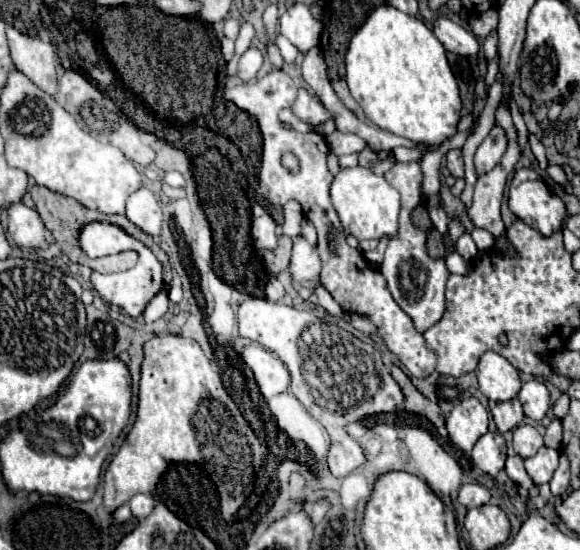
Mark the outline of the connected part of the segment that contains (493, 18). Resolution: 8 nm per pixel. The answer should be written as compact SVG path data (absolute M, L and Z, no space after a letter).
M490 8L490 10L486 10L486 12L478 14L478 16L472 16L468 20L468 24L470 24L472 32L478 38L486 38L496 28L496 24L498 24L498 12L496 12L496 8Z

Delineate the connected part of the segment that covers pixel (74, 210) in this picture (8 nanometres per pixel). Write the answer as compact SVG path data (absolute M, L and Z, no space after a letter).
M34 186L34 188L30 190L30 194L32 194L32 200L36 202L36 210L38 210L40 218L44 220L44 226L50 230L50 234L52 234L52 236L56 238L56 242L60 244L62 252L64 252L72 262L78 262L78 264L88 266L88 260L90 260L90 258L82 252L82 248L80 248L80 244L78 244L78 234L80 234L82 226L86 226L88 222L116 224L116 226L120 226L124 232L128 232L132 238L136 238L136 240L140 240L144 246L152 248L152 252L156 252L156 258L160 260L160 264L162 264L162 268L164 268L164 282L170 284L172 274L170 274L170 262L168 262L168 256L166 256L166 254L160 250L160 246L152 240L152 236L148 236L148 234L144 234L142 230L138 230L126 216L108 216L108 214L102 214L102 212L96 212L96 210L90 210L90 208L84 208L84 206L82 206L80 202L76 202L74 198L62 196L62 194L52 192L52 190L44 188L44 186Z

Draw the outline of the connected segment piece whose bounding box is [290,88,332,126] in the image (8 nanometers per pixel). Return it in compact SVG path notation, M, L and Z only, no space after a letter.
M298 88L298 96L296 96L294 104L290 106L290 110L294 112L296 118L300 118L300 120L304 120L304 122L308 122L312 126L322 124L322 122L330 120L330 116L332 116L324 108L324 104L316 96L312 96L306 88Z

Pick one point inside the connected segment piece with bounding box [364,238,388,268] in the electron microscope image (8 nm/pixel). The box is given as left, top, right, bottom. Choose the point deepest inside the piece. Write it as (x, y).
(374, 258)

